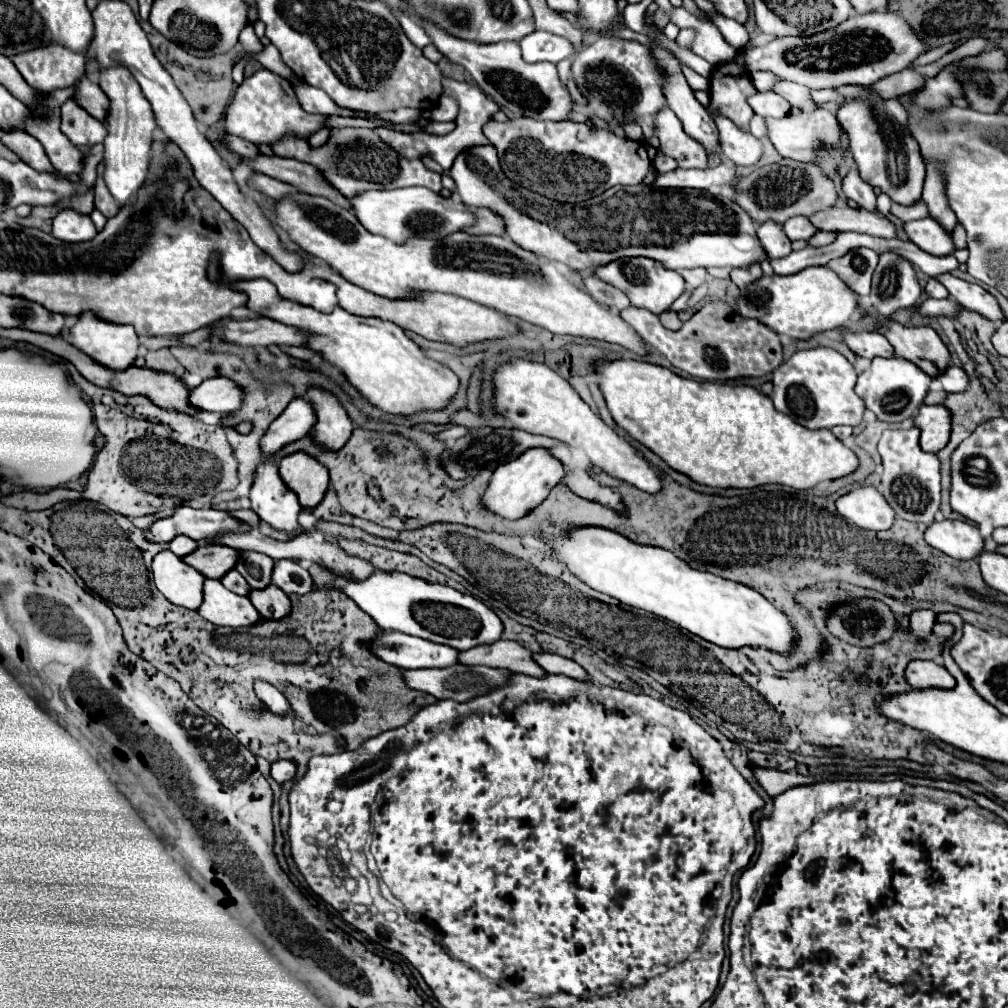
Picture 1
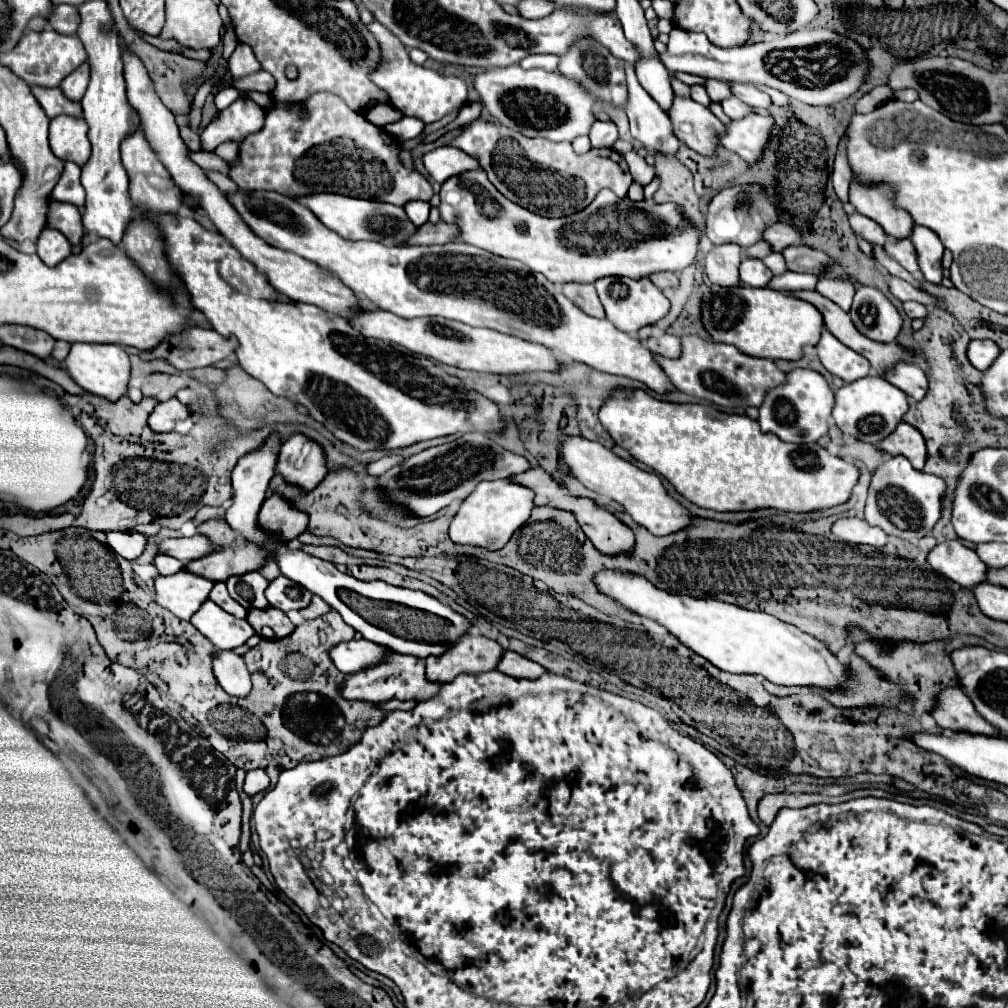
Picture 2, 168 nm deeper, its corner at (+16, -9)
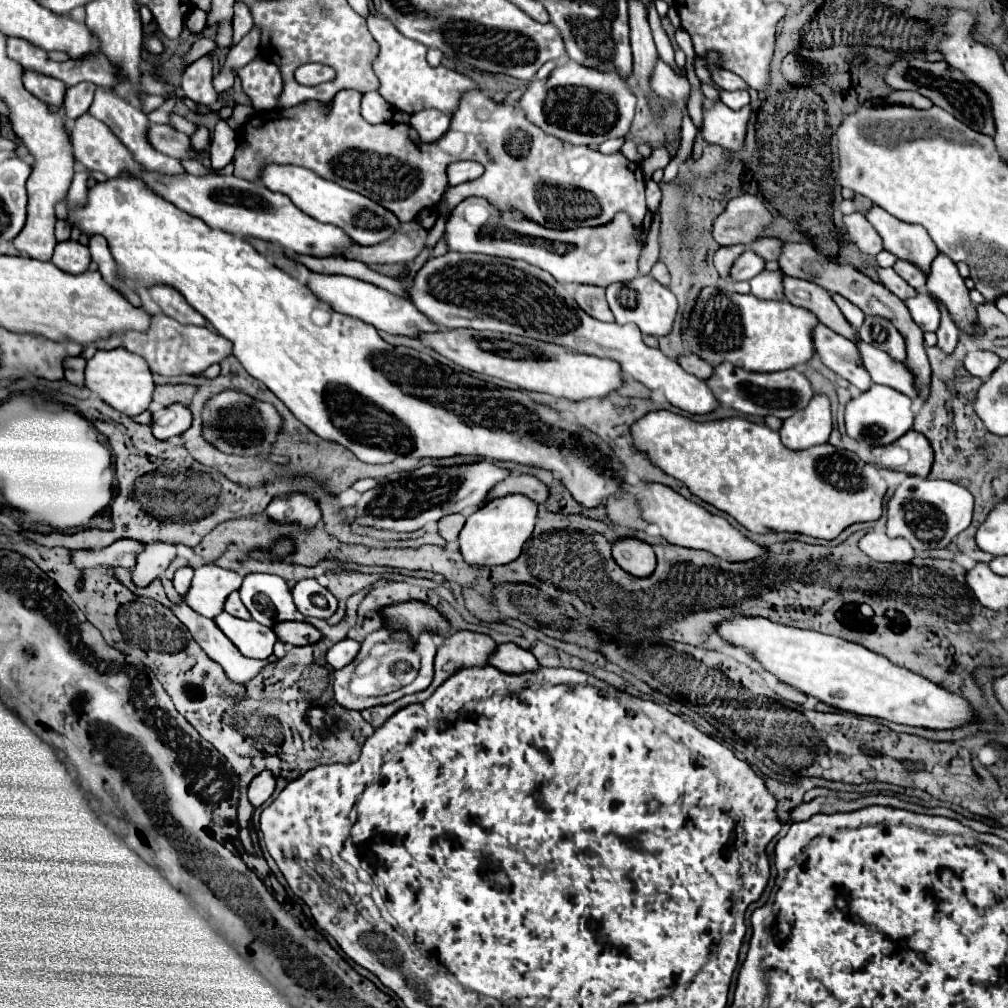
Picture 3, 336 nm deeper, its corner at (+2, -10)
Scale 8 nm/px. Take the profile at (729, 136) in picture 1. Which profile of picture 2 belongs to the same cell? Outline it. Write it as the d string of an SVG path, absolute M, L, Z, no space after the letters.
M674 95L674 105L668 111L668 117L670 117L672 125L674 125L676 137L680 137L682 143L686 143L690 149L694 149L700 155L706 155L706 157L716 155L716 149L720 145L720 135L724 135L726 127L722 125L722 121L708 107L692 101L692 99L682 99L682 97Z

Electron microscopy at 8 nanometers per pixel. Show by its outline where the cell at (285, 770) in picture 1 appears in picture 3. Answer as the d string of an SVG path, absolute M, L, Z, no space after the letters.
M266 770L266 772L260 772L248 786L248 800L252 806L262 806L274 792L274 776Z

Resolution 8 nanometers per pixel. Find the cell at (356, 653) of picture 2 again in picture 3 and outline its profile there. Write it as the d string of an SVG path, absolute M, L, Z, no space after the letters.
M344 638L340 642L336 642L334 646L328 648L326 652L326 662L332 666L332 668L342 668L346 664L350 664L356 656L356 652L360 650L360 642L356 640L350 640L350 638Z

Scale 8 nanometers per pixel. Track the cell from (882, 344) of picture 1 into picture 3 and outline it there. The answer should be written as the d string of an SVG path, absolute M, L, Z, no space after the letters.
M816 324L812 330L812 342L814 350L820 356L822 364L836 372L838 376L846 378L852 386L856 386L860 392L866 392L872 382L866 378L866 372L862 366L858 366L858 354L854 354L854 342L832 332L830 328Z

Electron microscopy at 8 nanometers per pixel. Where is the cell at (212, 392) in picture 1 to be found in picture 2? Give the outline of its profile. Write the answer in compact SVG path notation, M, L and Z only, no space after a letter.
M172 397L172 399L162 401L154 407L148 423L152 425L154 431L164 433L164 431L172 431L178 421L184 421L188 417L190 417L190 409L182 401L178 401L176 397Z

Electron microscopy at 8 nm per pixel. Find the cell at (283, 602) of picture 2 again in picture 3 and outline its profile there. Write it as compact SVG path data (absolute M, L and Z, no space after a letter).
M316 580L298 582L292 590L292 598L302 616L314 616L326 620L338 608L338 600Z

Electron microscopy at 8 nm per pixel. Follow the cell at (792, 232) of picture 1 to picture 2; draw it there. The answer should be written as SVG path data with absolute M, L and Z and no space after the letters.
M760 239L756 245L752 245L750 249L744 251L746 257L758 257L758 259L764 259L770 253L772 253L772 245L768 241L764 241L764 239Z

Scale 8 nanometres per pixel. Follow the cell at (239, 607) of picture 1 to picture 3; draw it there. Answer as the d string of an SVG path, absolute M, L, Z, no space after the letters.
M226 612L216 616L214 622L232 640L242 656L256 660L266 660L272 656L274 644L278 640L274 630L266 630L266 626L258 626L254 620L238 620Z

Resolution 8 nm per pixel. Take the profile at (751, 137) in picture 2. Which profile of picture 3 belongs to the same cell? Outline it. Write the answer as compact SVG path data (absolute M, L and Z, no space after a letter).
M720 100L708 102L702 108L702 138L708 144L718 144L728 150L738 150L742 138L746 138L746 122L750 116L750 106L740 110L730 110Z

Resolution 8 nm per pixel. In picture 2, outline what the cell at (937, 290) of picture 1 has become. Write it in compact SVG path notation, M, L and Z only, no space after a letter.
M906 301L906 303L904 303L904 311L906 311L906 315L912 317L912 319L916 319L916 317L924 319L926 313L928 313L926 307L924 307L922 303L916 303L916 301Z

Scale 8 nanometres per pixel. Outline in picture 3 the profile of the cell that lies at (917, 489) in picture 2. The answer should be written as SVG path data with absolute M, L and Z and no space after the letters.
M908 476L888 502L888 522L886 534L890 538L906 538L916 550L926 548L946 548L962 530L972 522L970 492L962 486L946 480L928 480L918 476Z

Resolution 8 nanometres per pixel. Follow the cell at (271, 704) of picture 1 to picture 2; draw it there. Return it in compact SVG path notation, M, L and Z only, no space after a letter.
M232 651L214 653L214 675L226 693L234 697L248 697L252 691L250 673L240 655Z

